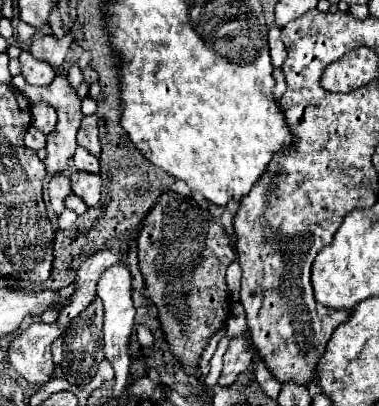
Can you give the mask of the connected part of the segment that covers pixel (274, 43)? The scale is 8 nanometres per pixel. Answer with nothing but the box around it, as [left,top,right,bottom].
[269,25,287,67]

